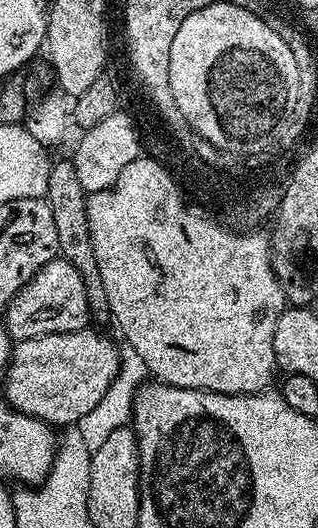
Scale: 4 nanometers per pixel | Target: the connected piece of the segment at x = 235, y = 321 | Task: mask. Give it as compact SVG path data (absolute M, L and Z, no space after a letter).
M140 156L116 176L116 184L106 190L89 195L86 199L88 212L88 232L92 236L92 248L96 248L96 265L100 267L100 280L108 296L109 317L122 329L128 345L134 354L154 373L153 377L167 386L192 388L193 390L211 390L221 394L256 394L267 389L266 386L276 375L278 361L272 348L272 336L276 336L276 320L280 320L283 310L287 309L286 294L282 284L274 274L275 259L272 257L272 244L264 243L262 238L230 238L221 230L215 229L199 217L187 213L180 196L183 191L174 183L169 169L157 157Z

